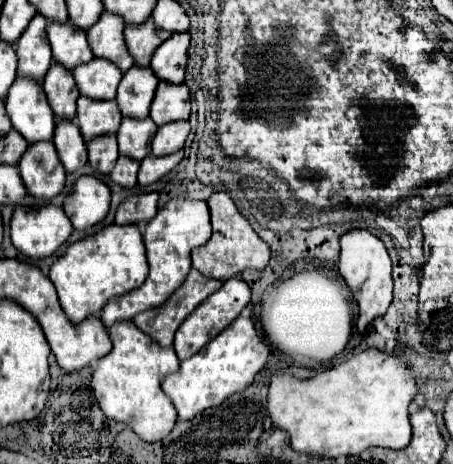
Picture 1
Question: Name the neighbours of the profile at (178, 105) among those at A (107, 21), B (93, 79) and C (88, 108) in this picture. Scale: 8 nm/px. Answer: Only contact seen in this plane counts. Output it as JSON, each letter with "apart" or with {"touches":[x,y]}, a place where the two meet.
{"A":"apart","B":"apart","C":"apart"}

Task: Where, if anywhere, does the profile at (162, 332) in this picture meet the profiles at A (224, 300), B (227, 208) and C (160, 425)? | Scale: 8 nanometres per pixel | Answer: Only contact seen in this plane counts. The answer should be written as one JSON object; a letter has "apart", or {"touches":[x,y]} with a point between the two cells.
{"A":{"touches":[192,311]},"B":{"touches":[206,275]},"C":{"touches":[149,335]}}

